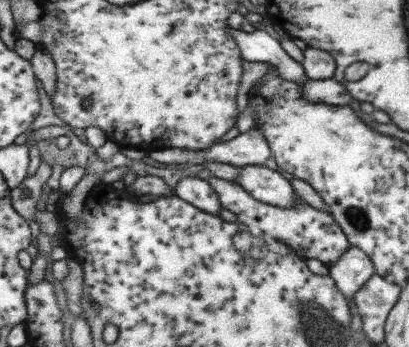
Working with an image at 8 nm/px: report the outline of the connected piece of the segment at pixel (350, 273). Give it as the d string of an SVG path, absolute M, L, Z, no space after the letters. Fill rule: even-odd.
M353 246L333 262L328 270L337 288L348 299L352 299L357 291L367 283L367 280L375 274L375 267L369 255Z

